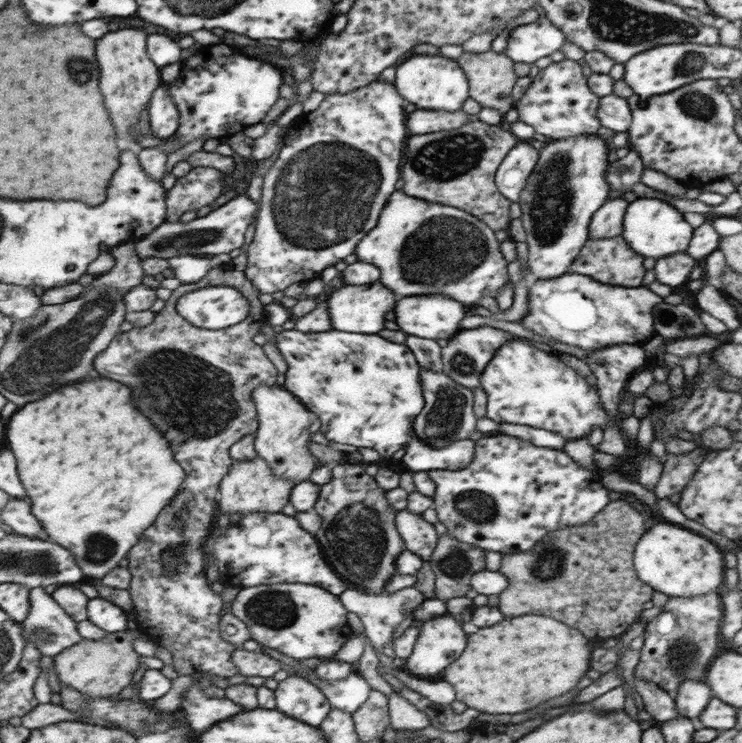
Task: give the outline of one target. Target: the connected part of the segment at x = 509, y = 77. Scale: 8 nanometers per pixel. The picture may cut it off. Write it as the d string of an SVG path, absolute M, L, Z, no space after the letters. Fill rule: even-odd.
M492 50L478 54L462 52L455 61L469 80L474 102L501 115L511 108L511 92L517 76L507 55Z

